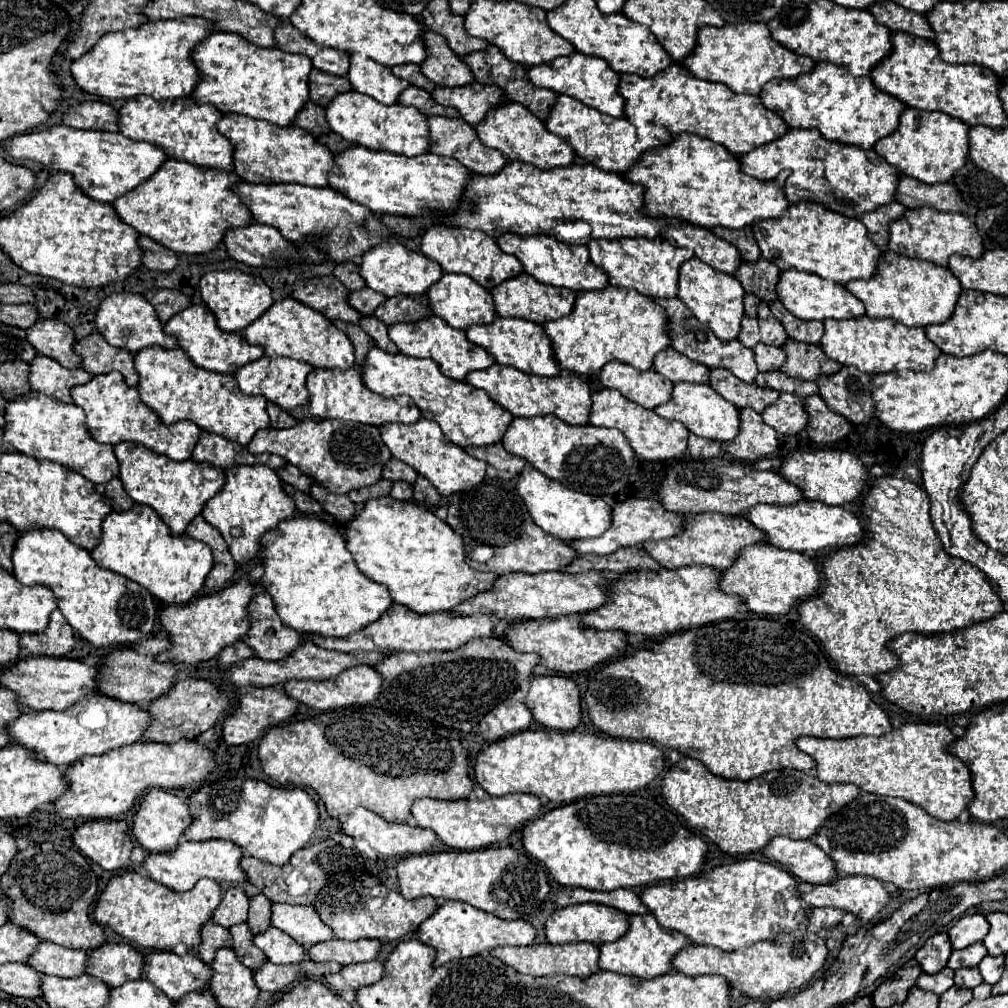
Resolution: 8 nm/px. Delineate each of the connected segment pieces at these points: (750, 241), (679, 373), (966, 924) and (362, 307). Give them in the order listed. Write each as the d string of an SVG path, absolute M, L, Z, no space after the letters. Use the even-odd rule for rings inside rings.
M714 226L712 232L714 232L718 238L734 244L734 246L740 250L742 260L746 260L746 262L756 262L756 260L760 258L760 248L758 248L758 244L756 244L756 240L754 240L754 236L752 236L752 228L750 228L750 226L746 226L746 228L742 228L742 230L732 230L732 228L724 228L724 226Z
M668 348L660 352L654 358L654 370L660 372L664 378L676 382L696 382L696 384L708 384L710 382L710 368L682 356L674 348Z
M982 914L964 916L948 930L954 950L966 948L974 942L982 942L986 938L986 934L988 934L988 920Z
M362 288L358 292L350 292L350 304L364 314L372 314L380 304L386 302L386 296L382 296L380 292L374 292L372 288Z

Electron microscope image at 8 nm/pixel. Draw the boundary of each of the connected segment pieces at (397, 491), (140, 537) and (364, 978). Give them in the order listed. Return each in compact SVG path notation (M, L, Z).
M394 482L394 488L390 492L390 496L394 500L412 500L412 484L406 484L406 482Z
M140 504L126 512L108 514L102 524L102 540L90 554L98 566L138 582L168 604L190 602L214 568L214 558L206 544L186 534L174 536L152 508Z
M374 960L374 962L360 962L360 964L350 964L344 966L340 976L348 982L348 986L352 990L370 986L374 982L378 982L384 976L384 964Z

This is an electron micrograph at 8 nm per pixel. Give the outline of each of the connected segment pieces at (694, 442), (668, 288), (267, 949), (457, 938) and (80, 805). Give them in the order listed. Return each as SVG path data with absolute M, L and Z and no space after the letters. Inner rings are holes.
M690 434L688 438L688 452L692 454L692 458L696 460L708 460L718 456L722 450L722 444L716 440L708 440L708 438L700 438L696 434Z
M620 238L620 240L590 240L590 260L606 270L612 286L636 288L644 296L652 298L674 298L678 294L678 272L680 266L694 256L688 248L678 248L662 238Z
M274 926L258 934L254 938L254 944L266 954L268 960L272 960L272 964L294 964L308 958L308 952L302 944L298 944L296 940L286 936L286 932Z
M444 902L426 922L418 928L418 938L438 950L434 966L442 966L456 958L466 958L482 952L490 952L498 946L528 946L536 942L536 928L526 920L502 920L494 914L476 910L466 902Z
M182 738L174 744L148 740L110 750L102 756L84 756L64 772L72 786L54 802L54 810L62 818L112 818L130 810L152 788L198 788L216 770L216 766L216 754L196 738Z

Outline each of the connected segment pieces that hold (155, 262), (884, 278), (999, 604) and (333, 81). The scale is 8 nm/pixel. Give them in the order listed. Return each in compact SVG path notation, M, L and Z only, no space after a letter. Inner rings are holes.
M146 238L144 242L144 266L150 270L160 270L160 272L172 272L178 266L178 256L168 250L166 246L158 246L156 240Z
M884 252L886 256L880 260L878 264L878 272L872 276L872 280L864 282L864 280L854 280L854 282L848 282L846 288L864 302L866 306L866 314L872 316L872 318L892 318L896 322L902 322L904 326L928 326L928 324L940 324L940 322L946 322L950 320L950 316L954 314L954 304L958 302L958 296L962 292L962 286L960 286L960 280L948 270L948 268L942 268L942 266L936 266L932 262L926 262L926 260L920 260L920 258L906 258L906 256L896 256L892 258L890 254L894 252Z
M880 476L880 478L872 478L870 482L870 490L864 498L864 514L868 516L868 524L866 524L866 534L864 538L854 544L854 546L846 546L842 550L836 550L834 554L826 556L824 560L824 586L820 588L820 594L814 598L804 600L798 606L800 612L800 622L816 636L820 638L820 642L824 644L824 650L828 652L828 656L836 662L836 668L846 674L846 676L858 676L858 674L870 674L870 676L878 676L878 674L886 674L894 668L900 666L898 656L890 650L890 640L894 640L896 636L904 634L904 632L920 632L920 634L944 634L944 632L958 632L964 630L966 626L984 622L994 618L994 614L1004 612L1004 602L998 596L998 592L994 592L994 586L990 584L990 580L982 574L982 570L974 568L972 564L966 564L960 558L952 558L950 554L946 554L946 550L942 548L942 542L938 540L938 534L934 530L934 524L930 520L930 498L926 494L926 490L922 490L918 484L910 482L910 480L898 480L894 476Z
M316 68L310 72L310 100L318 106L326 108L338 94L348 90L352 88L344 76L334 76Z

